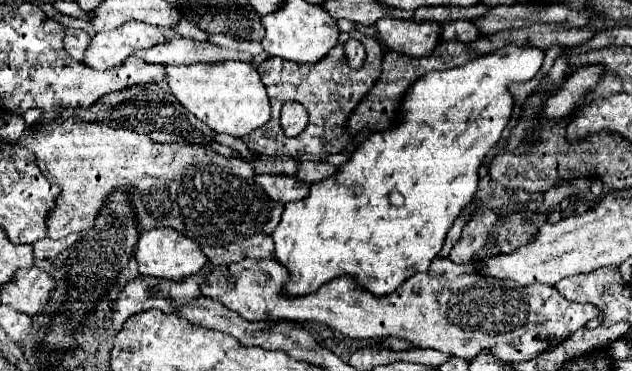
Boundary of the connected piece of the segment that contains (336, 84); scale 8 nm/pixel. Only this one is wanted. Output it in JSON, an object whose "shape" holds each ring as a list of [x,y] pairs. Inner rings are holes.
{"shape":[[[361,32],[341,34],[339,46],[343,46],[349,38],[361,40],[367,50],[367,60],[359,70],[351,68],[347,64],[347,58],[333,60],[331,56],[325,56],[325,60],[317,64],[297,63],[279,57],[269,57],[265,62],[257,66],[257,72],[267,88],[267,94],[271,98],[271,120],[265,124],[265,128],[259,128],[257,132],[251,132],[243,142],[257,154],[257,156],[291,156],[297,162],[311,160],[321,162],[327,160],[329,154],[343,152],[347,144],[353,142],[353,134],[345,132],[345,122],[349,120],[355,106],[363,100],[363,96],[373,88],[373,84],[381,76],[381,60],[385,56],[381,44],[375,38],[363,36]],[[297,101],[304,105],[308,114],[309,122],[307,128],[295,136],[287,138],[279,124],[279,112],[285,102]]]}

